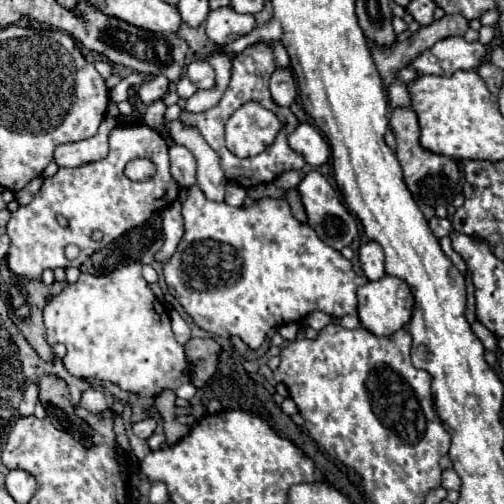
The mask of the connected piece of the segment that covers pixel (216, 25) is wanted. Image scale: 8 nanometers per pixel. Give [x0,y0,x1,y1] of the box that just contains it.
[206,8,256,46]

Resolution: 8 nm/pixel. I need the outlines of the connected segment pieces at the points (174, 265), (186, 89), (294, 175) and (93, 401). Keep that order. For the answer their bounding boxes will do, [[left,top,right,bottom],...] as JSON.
[[164,186,366,350],[176,76,197,99],[274,172,302,190],[80,388,108,412]]

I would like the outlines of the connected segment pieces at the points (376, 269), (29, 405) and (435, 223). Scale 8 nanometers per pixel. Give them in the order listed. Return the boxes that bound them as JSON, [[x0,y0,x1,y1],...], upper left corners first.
[[360,242,386,280],[20,384,38,416],[428,218,452,238]]

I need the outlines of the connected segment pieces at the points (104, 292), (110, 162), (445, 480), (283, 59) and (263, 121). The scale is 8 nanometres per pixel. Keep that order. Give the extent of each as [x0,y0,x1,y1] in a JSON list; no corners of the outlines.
[[44,262,188,398],[6,126,178,278],[442,468,462,490],[270,42,290,68],[226,102,282,158]]

